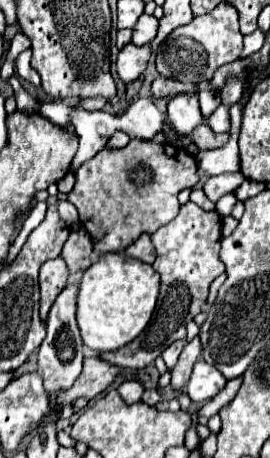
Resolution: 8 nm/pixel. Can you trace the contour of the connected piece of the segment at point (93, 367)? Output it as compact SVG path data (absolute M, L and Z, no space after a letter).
M98 357L84 359L84 371L80 379L76 379L74 387L66 391L66 395L62 395L62 407L70 405L76 397L94 399L114 383L118 373L118 367L110 367L110 363L102 363Z

